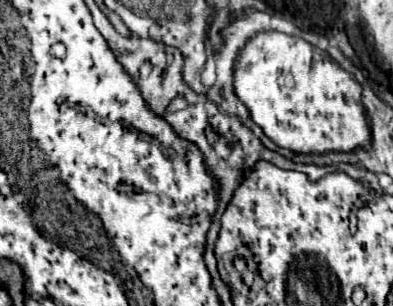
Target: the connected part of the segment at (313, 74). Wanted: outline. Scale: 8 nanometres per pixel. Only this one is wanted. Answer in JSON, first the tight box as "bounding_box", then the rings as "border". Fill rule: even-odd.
{"bounding_box":[235,31,371,153],"border":[[[279,31],[257,33],[239,53],[235,93],[265,135],[293,153],[351,153],[371,145],[371,125],[367,125],[361,85],[329,53],[315,49],[301,37]]]}

